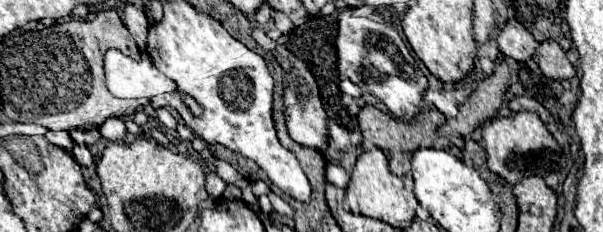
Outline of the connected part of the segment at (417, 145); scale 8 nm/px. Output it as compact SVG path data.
M365 105L359 115L359 127L361 127L361 133L365 139L371 139L379 149L383 149L383 153L387 155L389 159L389 165L391 165L391 171L395 175L409 175L411 167L409 167L409 161L411 161L411 155L413 151L421 149L421 147L439 147L439 143L435 143L435 129L439 127L439 119L437 119L437 125L429 125L429 131L427 131L427 125L421 123L421 129L419 125L411 125L411 123L405 123L405 121L397 121L393 117L389 117L387 113L379 111L377 107L373 105Z

